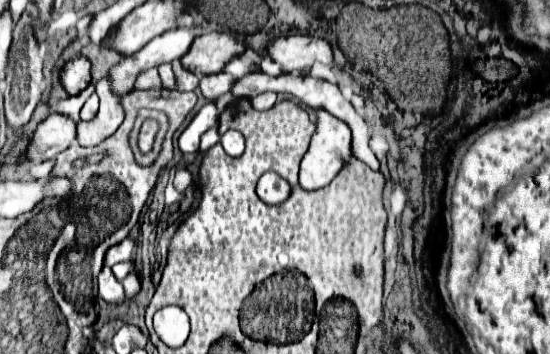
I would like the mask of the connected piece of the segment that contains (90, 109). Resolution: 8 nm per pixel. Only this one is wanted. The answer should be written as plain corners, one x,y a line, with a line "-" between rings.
92,94
80,112
80,120
92,120
96,112
98,112
98,94

